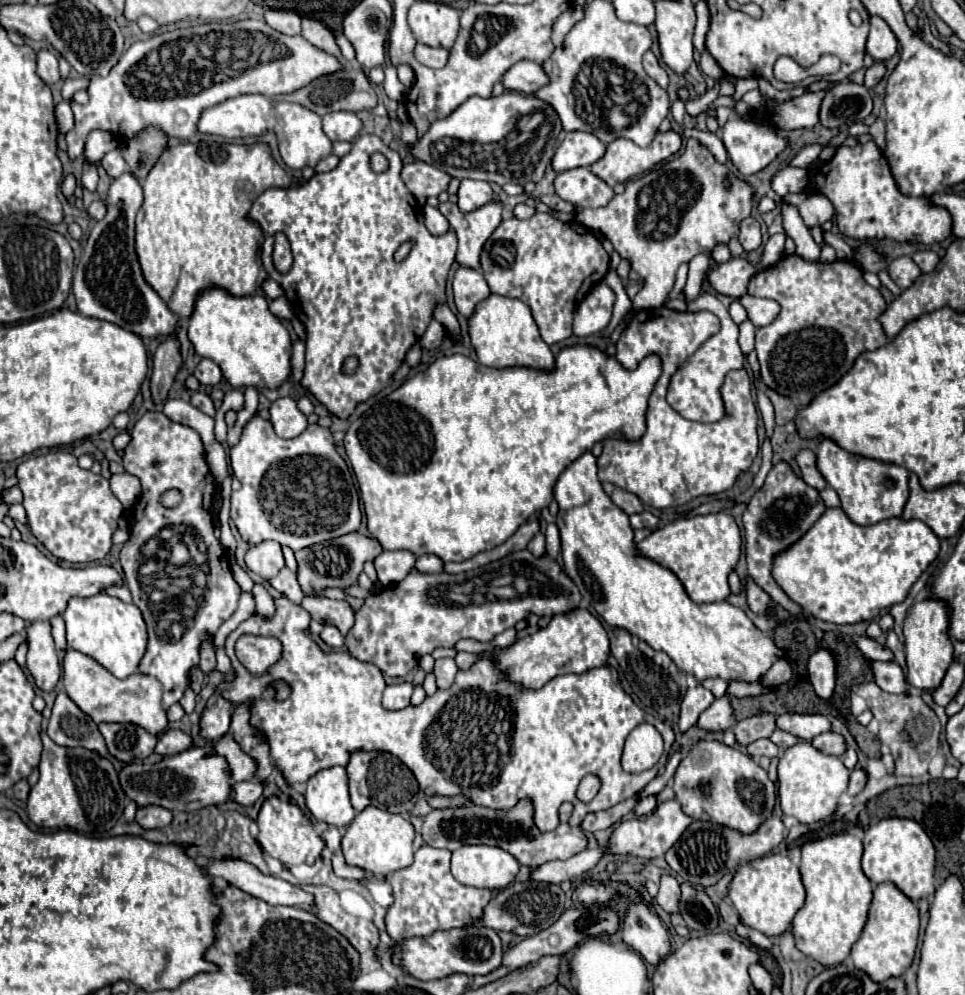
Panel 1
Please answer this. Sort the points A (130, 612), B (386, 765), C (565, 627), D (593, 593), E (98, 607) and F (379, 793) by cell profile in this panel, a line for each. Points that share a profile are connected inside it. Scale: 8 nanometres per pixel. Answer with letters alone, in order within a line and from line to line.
A E
B F
C
D

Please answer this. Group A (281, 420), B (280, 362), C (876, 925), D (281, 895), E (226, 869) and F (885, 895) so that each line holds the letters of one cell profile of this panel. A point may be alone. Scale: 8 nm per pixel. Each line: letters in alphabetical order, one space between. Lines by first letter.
A
B
C F
D E

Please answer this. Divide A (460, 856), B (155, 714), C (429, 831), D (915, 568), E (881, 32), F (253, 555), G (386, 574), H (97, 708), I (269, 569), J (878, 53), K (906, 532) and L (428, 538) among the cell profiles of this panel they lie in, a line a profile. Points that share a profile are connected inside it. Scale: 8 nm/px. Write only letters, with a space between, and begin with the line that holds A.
A
B H
C
D K
E J
F I
G
L

